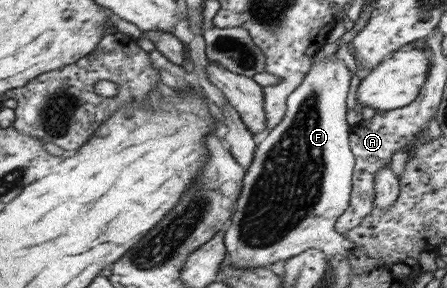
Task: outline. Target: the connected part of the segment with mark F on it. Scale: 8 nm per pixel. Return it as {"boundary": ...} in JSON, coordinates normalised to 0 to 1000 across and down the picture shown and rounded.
{"boundary":[[[734,191],[725,198],[718,212],[700,219],[698,229],[687,247],[687,257],[678,264],[673,292],[651,319],[640,344],[638,392],[629,410],[629,420],[609,441],[597,462],[597,472],[570,507],[566,545],[562,566],[546,590],[541,615],[539,663],[535,667],[535,684],[526,701],[517,757],[508,771],[501,806],[501,868],[503,882],[512,889],[512,913],[523,931],[568,931],[568,927],[597,927],[615,906],[640,903],[685,865],[711,865],[720,872],[732,896],[743,892],[743,885],[772,885],[785,865],[783,837],[772,823],[772,816],[756,813],[747,799],[752,764],[758,757],[770,729],[776,726],[779,698],[783,688],[783,663],[790,632],[787,594],[792,583],[792,545],[785,531],[781,510],[779,469],[783,465],[783,434],[772,424],[772,392],[776,365],[772,361],[772,344],[776,344],[776,316],[781,309],[783,274],[787,271],[785,250],[772,236],[772,222],[749,194]]]}

